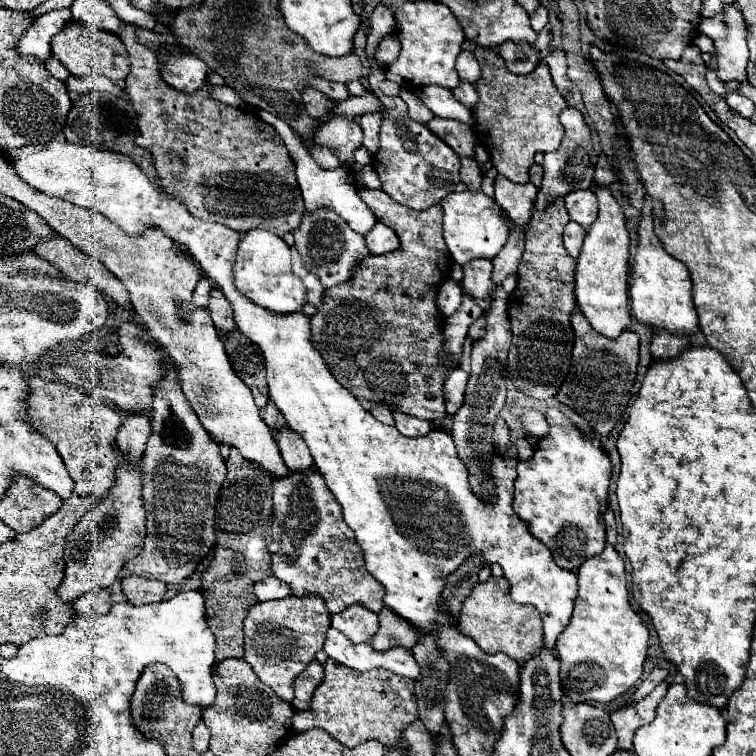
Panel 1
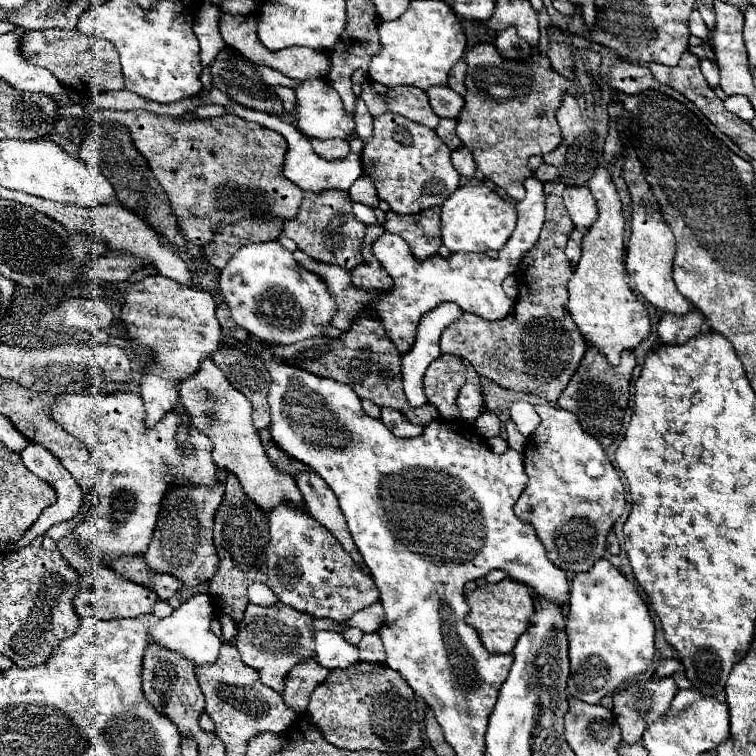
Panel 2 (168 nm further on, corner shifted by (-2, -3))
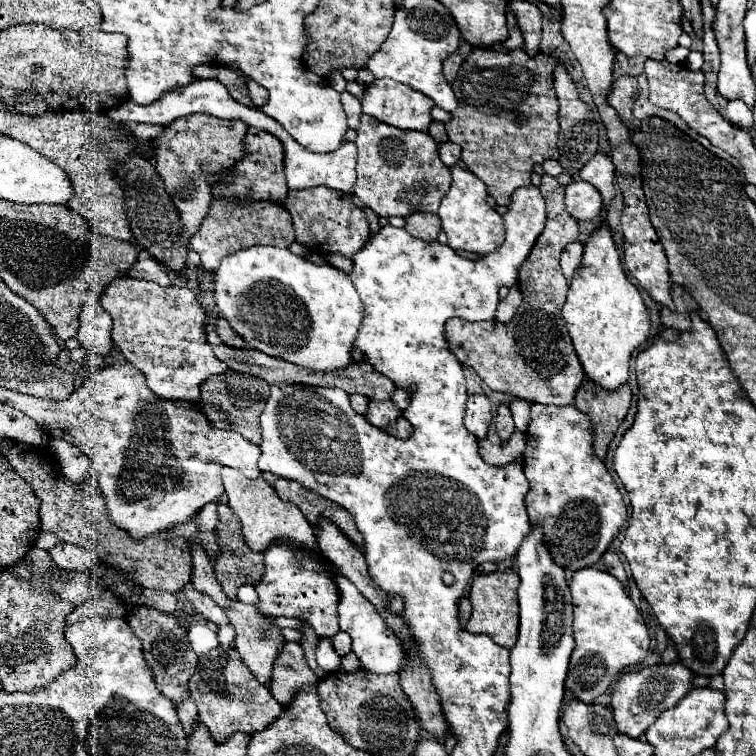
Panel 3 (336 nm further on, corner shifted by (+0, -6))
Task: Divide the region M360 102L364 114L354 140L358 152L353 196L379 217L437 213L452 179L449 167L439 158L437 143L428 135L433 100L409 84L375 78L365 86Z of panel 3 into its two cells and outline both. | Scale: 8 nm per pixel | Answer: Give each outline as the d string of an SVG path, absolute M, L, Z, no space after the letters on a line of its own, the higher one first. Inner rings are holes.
M375 78L369 86L365 86L361 109L365 115L372 116L380 122L399 128L400 130L415 130L428 132L432 122L431 112L435 104L423 92L415 90L409 84L403 84L389 78Z
M361 115L356 129L357 163L353 196L379 217L409 217L416 213L437 213L451 186L448 166L438 155L438 145L428 132L400 130L372 116Z

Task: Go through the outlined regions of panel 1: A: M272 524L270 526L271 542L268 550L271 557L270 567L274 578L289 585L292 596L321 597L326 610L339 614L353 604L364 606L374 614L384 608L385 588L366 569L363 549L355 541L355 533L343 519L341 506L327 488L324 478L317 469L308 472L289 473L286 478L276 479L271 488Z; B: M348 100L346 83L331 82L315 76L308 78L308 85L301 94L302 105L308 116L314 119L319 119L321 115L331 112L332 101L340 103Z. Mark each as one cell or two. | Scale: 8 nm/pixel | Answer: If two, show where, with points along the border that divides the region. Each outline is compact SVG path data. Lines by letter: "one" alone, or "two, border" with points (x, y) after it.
A: one
B: two, border (307, 87), (321, 91), (331, 101)

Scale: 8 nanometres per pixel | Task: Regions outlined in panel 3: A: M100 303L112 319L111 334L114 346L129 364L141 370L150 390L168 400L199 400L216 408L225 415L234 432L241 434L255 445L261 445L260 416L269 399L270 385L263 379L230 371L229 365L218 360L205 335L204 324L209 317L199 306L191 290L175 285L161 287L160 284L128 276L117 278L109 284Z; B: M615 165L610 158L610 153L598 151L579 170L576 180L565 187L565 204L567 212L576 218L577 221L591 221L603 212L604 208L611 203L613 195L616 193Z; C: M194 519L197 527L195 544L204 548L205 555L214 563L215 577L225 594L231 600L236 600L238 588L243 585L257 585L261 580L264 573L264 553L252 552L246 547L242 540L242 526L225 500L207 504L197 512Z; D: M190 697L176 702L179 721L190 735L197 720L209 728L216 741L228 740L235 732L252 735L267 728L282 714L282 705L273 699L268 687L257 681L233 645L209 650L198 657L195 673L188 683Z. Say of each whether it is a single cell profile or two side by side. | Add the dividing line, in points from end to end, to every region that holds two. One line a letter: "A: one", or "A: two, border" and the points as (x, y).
A: two, border (229, 371), (224, 374), (213, 374), (205, 379), (199, 386), (199, 399)
B: two, border (577, 178), (584, 179), (594, 186), (602, 198), (604, 207)
C: two, border (218, 501), (216, 536), (221, 553), (214, 563)
D: two, border (189, 697), (196, 705), (198, 719)

